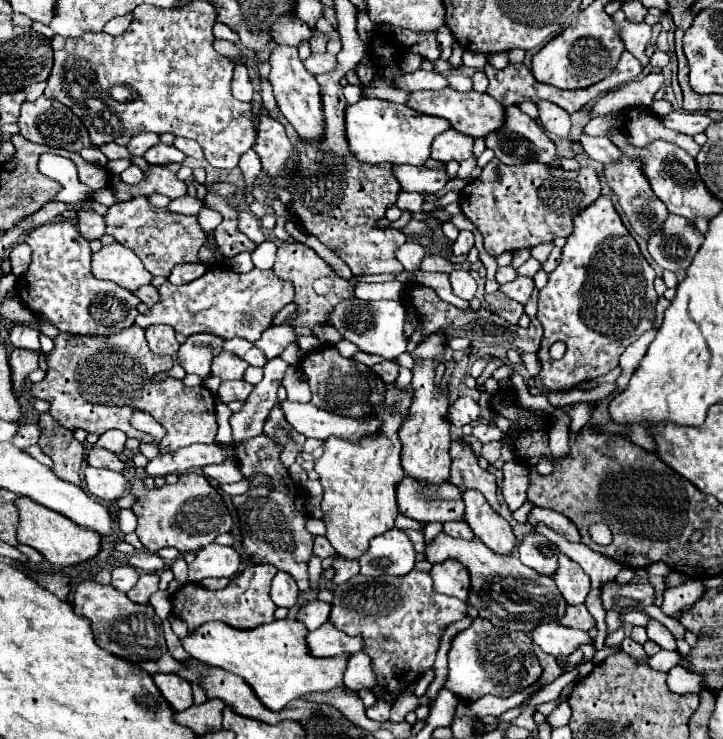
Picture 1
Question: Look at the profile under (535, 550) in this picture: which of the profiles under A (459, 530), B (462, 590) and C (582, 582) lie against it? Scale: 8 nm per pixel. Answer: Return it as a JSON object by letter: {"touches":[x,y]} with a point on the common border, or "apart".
{"A":"apart","B":"apart","C":{"touches":[558,565]}}

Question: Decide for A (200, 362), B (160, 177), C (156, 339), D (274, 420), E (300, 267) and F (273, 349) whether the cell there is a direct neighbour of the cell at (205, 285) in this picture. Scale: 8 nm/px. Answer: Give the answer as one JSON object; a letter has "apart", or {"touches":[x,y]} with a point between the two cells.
{"A":{"touches":[207,332]},"B":"apart","C":{"touches":[162,323]},"D":"apart","E":{"touches":[285,280]},"F":{"touches":[262,334]}}

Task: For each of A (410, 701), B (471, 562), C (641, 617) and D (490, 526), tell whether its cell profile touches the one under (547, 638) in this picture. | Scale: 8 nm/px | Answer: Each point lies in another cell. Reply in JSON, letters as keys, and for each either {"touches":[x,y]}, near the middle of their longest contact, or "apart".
{"A":"apart","B":{"touches":[543,623]},"C":"apart","D":"apart"}

